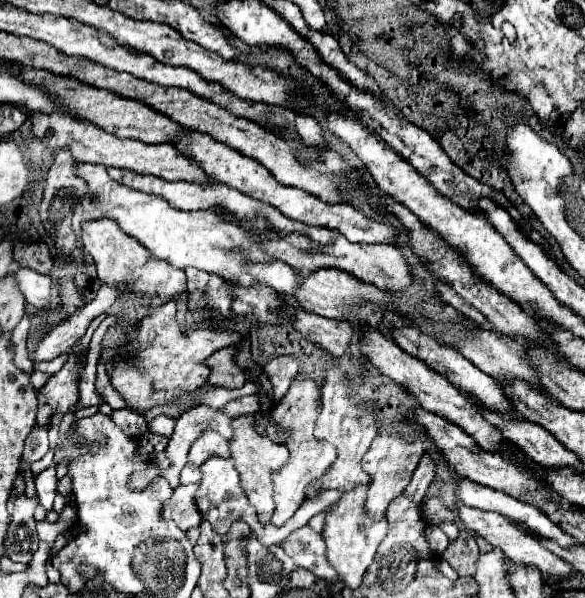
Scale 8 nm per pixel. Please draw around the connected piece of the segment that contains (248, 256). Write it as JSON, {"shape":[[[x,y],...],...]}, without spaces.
{"shape":[[[83,163],[77,167],[77,173],[89,185],[89,195],[83,199],[79,207],[75,207],[71,221],[71,231],[75,233],[77,241],[81,239],[81,225],[85,221],[109,217],[115,219],[125,233],[135,237],[151,253],[153,259],[163,259],[175,269],[185,267],[203,269],[207,273],[223,277],[227,283],[237,287],[257,285],[257,279],[253,279],[253,275],[249,273],[247,263],[271,261],[271,257],[261,249],[263,245],[257,237],[245,233],[239,225],[221,219],[217,213],[211,211],[187,213],[173,209],[163,197],[141,193],[113,181],[103,165]]]}

